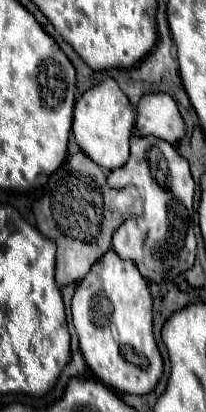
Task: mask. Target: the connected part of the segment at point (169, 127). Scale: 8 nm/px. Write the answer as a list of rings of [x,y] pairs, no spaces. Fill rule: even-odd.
[[[144,94],[136,108],[136,132],[140,136],[156,136],[170,144],[178,144],[186,126],[180,116],[180,110],[170,94]]]

